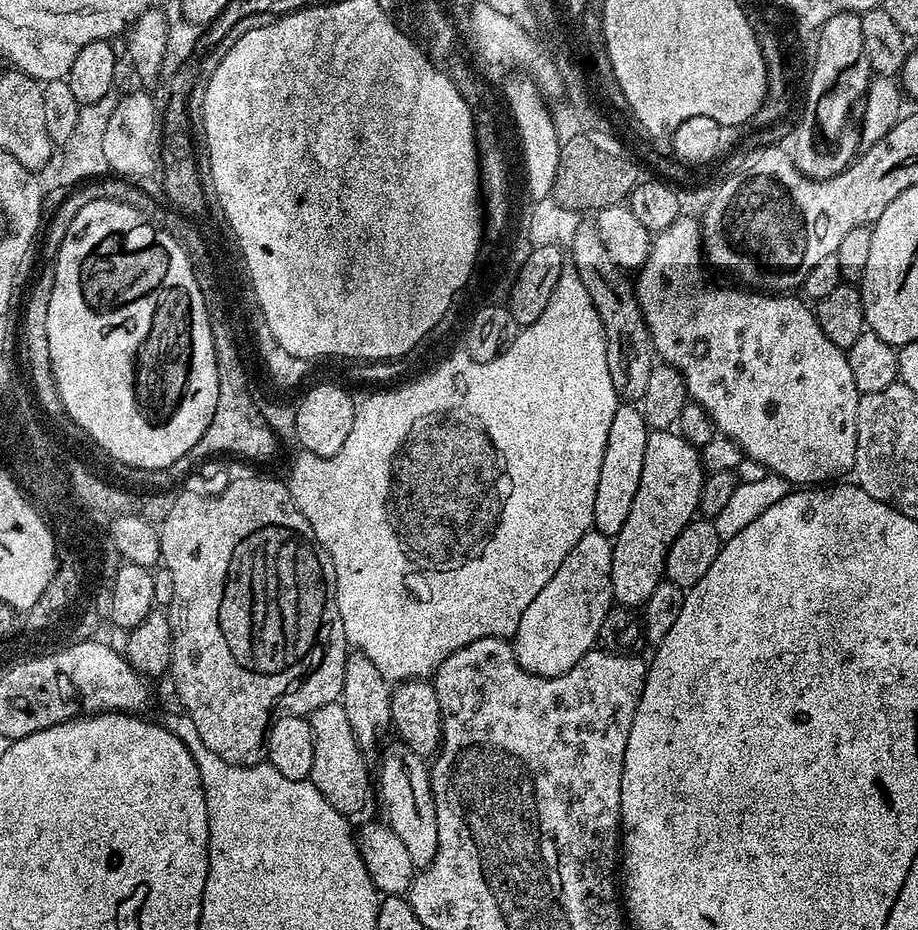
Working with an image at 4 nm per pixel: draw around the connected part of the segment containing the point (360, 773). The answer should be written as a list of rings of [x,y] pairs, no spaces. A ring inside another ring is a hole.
[[[337,702],[335,704],[323,704],[318,706],[307,717],[308,725],[312,728],[314,734],[314,762],[312,763],[311,782],[319,790],[322,798],[334,806],[343,816],[349,818],[355,817],[355,812],[360,812],[368,804],[368,795],[373,795],[374,786],[368,782],[368,764],[365,753],[361,752],[354,730],[350,726],[350,721],[346,719],[346,710],[344,705]]]

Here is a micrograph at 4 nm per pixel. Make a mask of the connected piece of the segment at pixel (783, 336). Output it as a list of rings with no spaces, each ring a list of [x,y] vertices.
[[[681,214],[677,217],[676,220],[672,221],[670,225],[666,226],[665,229],[662,229],[660,232],[655,233],[651,237],[649,246],[648,246],[648,257],[644,259],[643,264],[640,265],[638,271],[635,273],[636,278],[634,277],[634,289],[637,298],[637,304],[640,307],[641,314],[644,316],[645,326],[648,327],[649,338],[652,343],[653,353],[663,363],[670,365],[672,368],[677,368],[682,375],[684,375],[684,385],[688,391],[691,403],[697,404],[706,410],[706,414],[712,420],[713,429],[719,435],[725,436],[727,440],[733,440],[733,442],[740,447],[741,453],[747,459],[753,460],[754,462],[761,463],[771,475],[779,476],[780,478],[786,480],[789,485],[792,486],[824,486],[829,482],[839,481],[841,478],[847,477],[844,475],[849,475],[852,472],[852,467],[854,466],[854,450],[856,449],[856,419],[858,418],[858,402],[860,401],[862,393],[857,390],[854,386],[854,374],[850,374],[850,362],[848,361],[848,354],[845,349],[834,346],[834,342],[830,342],[830,338],[826,338],[826,334],[822,330],[822,326],[818,322],[815,311],[799,295],[796,297],[796,294],[765,294],[759,290],[745,290],[743,287],[735,286],[736,288],[723,288],[720,284],[708,284],[708,280],[704,277],[704,272],[700,269],[700,260],[702,264],[702,237],[700,235],[700,222],[699,219],[693,218],[691,220],[687,214]]]

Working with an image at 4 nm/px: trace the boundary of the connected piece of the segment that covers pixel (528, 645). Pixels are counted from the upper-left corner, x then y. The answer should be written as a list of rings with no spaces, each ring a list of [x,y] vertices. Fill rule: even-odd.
[[[589,530],[582,538],[578,538],[578,546],[566,554],[566,562],[558,566],[554,578],[542,586],[538,598],[526,606],[526,614],[522,614],[522,622],[518,622],[516,635],[510,643],[520,665],[535,676],[561,676],[566,674],[587,652],[597,647],[602,630],[602,618],[614,606],[612,599],[612,540],[595,530]]]

